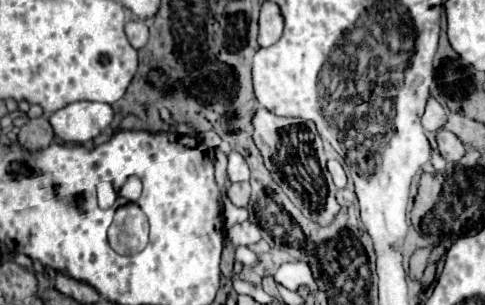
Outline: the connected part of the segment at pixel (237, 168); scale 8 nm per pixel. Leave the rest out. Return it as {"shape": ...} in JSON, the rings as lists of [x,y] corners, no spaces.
{"shape":[[[232,151],[228,155],[228,179],[234,181],[248,181],[250,179],[250,169],[248,163],[244,161],[244,157],[240,157],[240,153]]]}

